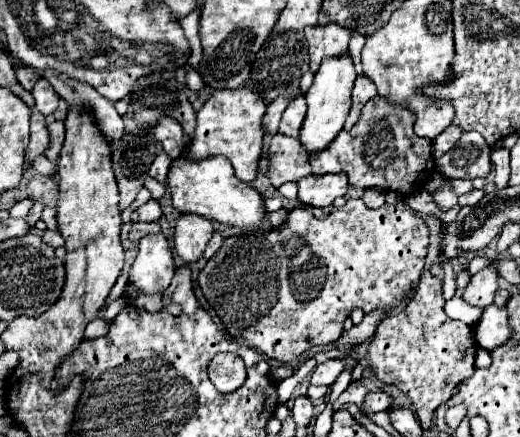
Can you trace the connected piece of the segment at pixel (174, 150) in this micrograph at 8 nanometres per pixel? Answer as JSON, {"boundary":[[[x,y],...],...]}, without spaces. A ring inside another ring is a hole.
{"boundary":[[[165,117],[165,119],[159,119],[157,121],[155,137],[163,143],[163,149],[165,149],[165,153],[169,157],[177,159],[177,157],[183,155],[187,135],[185,135],[181,123],[177,123],[173,117]]]}

